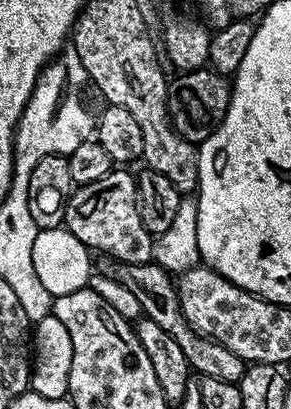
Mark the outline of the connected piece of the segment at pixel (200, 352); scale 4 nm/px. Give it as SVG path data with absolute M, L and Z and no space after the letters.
M124 261L115 264L115 266L115 279L142 304L141 312L145 316L151 317L156 323L160 323L160 327L164 327L164 331L171 333L176 339L176 343L180 343L180 351L184 351L191 370L197 376L211 377L230 384L237 384L243 375L246 363L234 355L230 349L222 346L220 342L202 336L197 330L189 327L182 315L181 303L178 302L175 278L169 272L155 263Z

